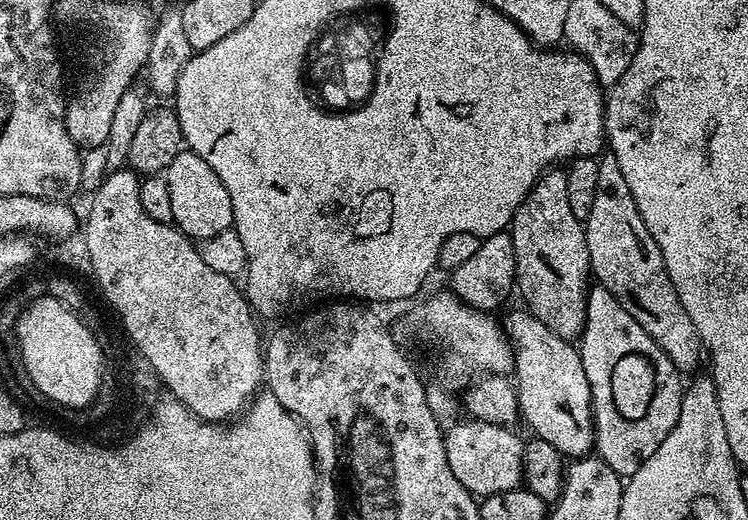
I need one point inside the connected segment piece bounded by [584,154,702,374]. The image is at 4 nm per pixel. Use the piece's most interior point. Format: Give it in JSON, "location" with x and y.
{"location":[622,258]}

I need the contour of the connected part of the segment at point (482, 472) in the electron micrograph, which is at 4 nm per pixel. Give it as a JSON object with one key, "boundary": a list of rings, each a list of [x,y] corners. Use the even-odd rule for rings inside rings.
{"boundary":[[[467,419],[463,426],[448,430],[444,438],[446,458],[454,478],[477,498],[513,492],[524,483],[524,445],[511,428],[482,420]]]}

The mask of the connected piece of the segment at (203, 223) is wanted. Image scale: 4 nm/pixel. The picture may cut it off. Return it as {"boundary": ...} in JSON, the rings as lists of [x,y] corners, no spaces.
{"boundary":[[[185,150],[170,162],[166,179],[170,186],[170,207],[174,210],[172,224],[179,228],[189,240],[199,242],[214,238],[214,234],[222,234],[222,230],[232,227],[232,207],[230,194],[226,194],[226,186],[222,186],[222,178],[210,170],[210,165],[198,154]]]}

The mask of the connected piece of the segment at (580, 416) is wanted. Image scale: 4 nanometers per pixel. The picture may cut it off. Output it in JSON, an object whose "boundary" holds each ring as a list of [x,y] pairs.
{"boundary":[[[519,311],[510,313],[502,327],[512,346],[520,419],[528,423],[535,439],[550,442],[565,458],[589,455],[596,447],[596,427],[592,421],[590,382],[586,382],[586,370],[582,370],[579,347],[542,326],[532,312]]]}

